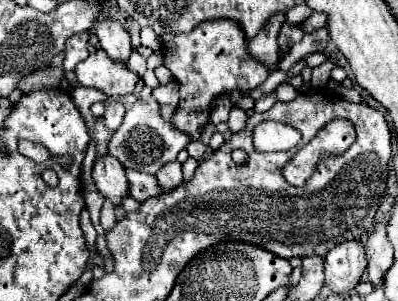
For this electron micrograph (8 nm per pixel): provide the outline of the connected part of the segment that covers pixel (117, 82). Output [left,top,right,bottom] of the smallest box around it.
[75,49,139,99]

